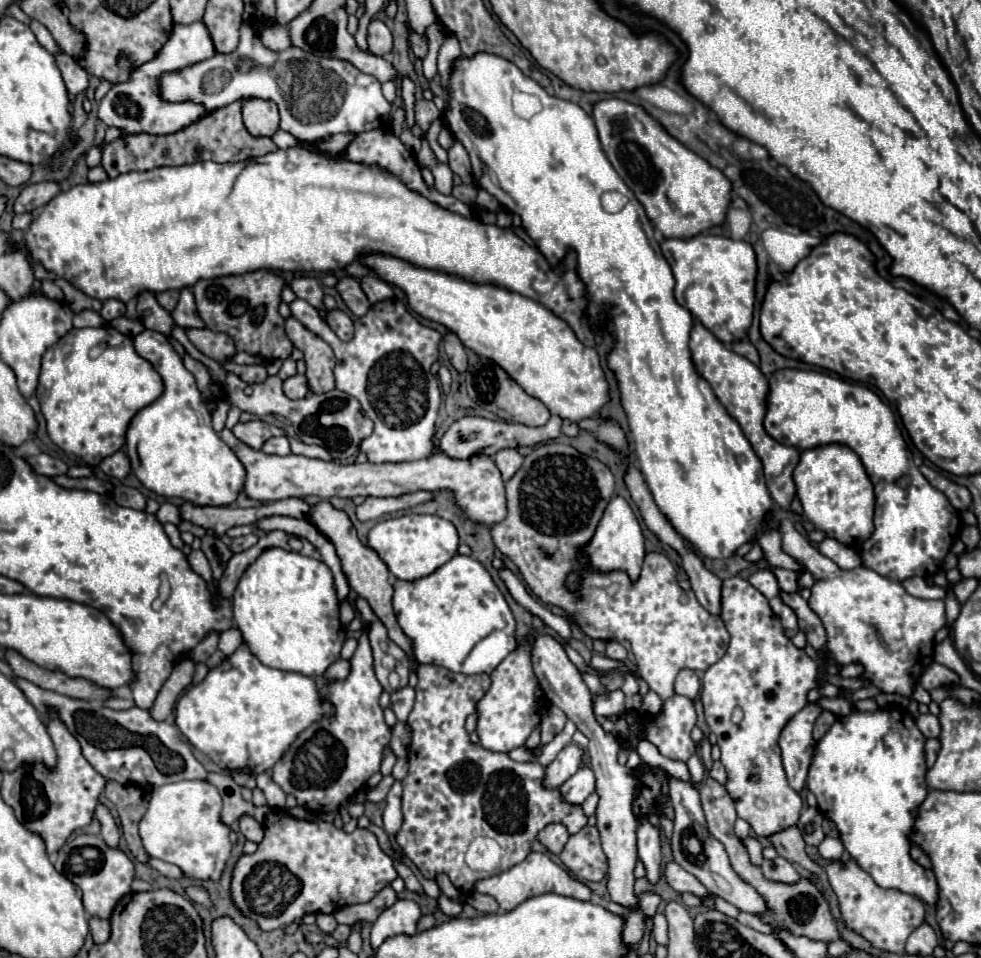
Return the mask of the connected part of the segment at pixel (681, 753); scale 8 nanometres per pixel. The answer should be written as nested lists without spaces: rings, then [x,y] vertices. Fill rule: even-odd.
[[[674,694],[664,702],[660,714],[646,716],[644,720],[648,740],[658,746],[662,756],[686,762],[696,752],[696,744],[690,738],[696,712],[690,698]]]

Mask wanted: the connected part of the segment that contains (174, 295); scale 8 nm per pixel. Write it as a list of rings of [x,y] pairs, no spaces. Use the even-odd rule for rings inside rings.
[[[168,290],[168,292],[158,292],[158,294],[156,294],[160,306],[162,306],[164,310],[168,310],[168,312],[172,312],[172,310],[176,308],[176,304],[178,304],[178,296],[180,296],[178,290]]]

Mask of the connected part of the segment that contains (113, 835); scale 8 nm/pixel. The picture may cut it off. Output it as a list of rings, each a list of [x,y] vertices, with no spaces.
[[[98,804],[94,816],[98,818],[98,822],[100,822],[100,826],[102,826],[102,838],[104,838],[104,842],[106,842],[110,848],[118,848],[120,830],[118,830],[118,826],[116,826],[116,822],[114,822],[110,810],[108,810],[106,806]]]

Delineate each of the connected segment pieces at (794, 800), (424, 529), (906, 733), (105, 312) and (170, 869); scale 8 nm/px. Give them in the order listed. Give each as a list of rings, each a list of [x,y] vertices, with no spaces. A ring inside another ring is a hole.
[[[738,576],[724,580],[720,618],[724,620],[724,626],[730,632],[730,646],[724,658],[704,672],[700,698],[704,704],[708,728],[718,736],[718,746],[722,752],[720,760],[728,774],[726,790],[736,804],[738,818],[746,820],[756,832],[756,836],[768,838],[772,834],[788,830],[790,826],[796,826],[800,818],[802,798],[788,786],[782,768],[778,738],[788,720],[806,706],[808,690],[818,684],[818,664],[802,648],[796,648],[792,644],[792,640],[784,634],[778,616],[772,612],[768,598],[762,592],[758,592],[748,580],[742,580]],[[734,708],[742,710],[740,722],[732,720]]]
[[[404,514],[378,522],[368,534],[368,546],[378,552],[388,570],[400,580],[418,580],[432,574],[458,552],[458,532],[452,522],[430,514]]]
[[[878,708],[874,712],[852,712],[844,718],[838,718],[830,730],[818,740],[818,746],[814,750],[814,760],[812,760],[812,766],[810,766],[810,772],[808,772],[808,790],[816,796],[818,800],[818,808],[824,812],[824,816],[828,816],[836,826],[838,826],[838,832],[840,832],[840,840],[844,844],[844,848],[850,852],[850,856],[860,864],[860,868],[864,868],[874,880],[876,884],[880,884],[882,888],[896,888],[896,890],[902,890],[902,892],[908,892],[912,896],[920,896],[920,900],[924,900],[926,904],[936,904],[938,900],[938,884],[936,884],[936,878],[934,878],[934,872],[932,870],[926,870],[922,868],[918,862],[914,862],[910,858],[910,836],[912,836],[912,828],[914,828],[914,822],[916,822],[916,812],[920,808],[920,804],[924,802],[926,794],[928,794],[928,786],[926,786],[926,758],[924,758],[924,734],[918,730],[914,718],[902,708]]]
[[[106,300],[104,306],[102,306],[100,316],[102,316],[106,322],[122,316],[122,302],[120,302],[120,300]]]
[[[150,858],[148,864],[150,864],[152,868],[156,868],[162,876],[168,876],[168,878],[182,878],[182,876],[184,876],[184,872],[182,872],[178,866],[174,866],[174,864],[160,862],[160,860],[156,860],[156,858]]]

